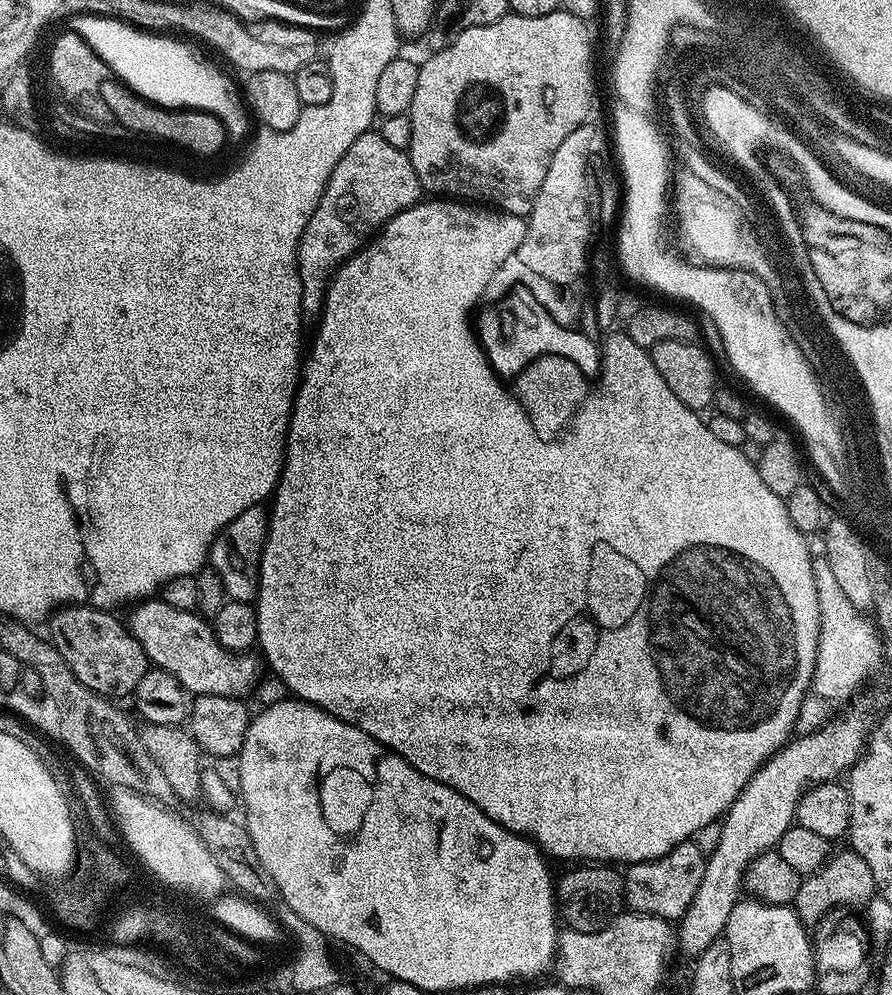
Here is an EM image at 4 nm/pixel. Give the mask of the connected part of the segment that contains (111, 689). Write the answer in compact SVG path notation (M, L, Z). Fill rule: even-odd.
M88 604L61 606L47 621L47 635L58 654L62 654L66 666L74 670L78 682L82 682L101 696L131 697L138 682L142 682L149 670L148 655L142 650L138 638L134 638L134 634L112 616L115 615L111 611L94 608Z

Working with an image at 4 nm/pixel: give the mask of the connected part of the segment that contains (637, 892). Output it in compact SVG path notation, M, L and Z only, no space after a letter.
M684 840L656 860L627 865L623 873L625 905L643 916L657 916L669 922L679 921L686 914L690 902L694 902L698 886L702 886L705 859L705 849L700 849L692 840Z

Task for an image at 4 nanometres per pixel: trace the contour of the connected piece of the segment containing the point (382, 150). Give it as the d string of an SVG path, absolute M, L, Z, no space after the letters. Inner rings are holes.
M376 130L366 131L359 136L354 146L350 146L350 150L346 150L346 154L342 154L340 161L334 166L328 185L324 187L322 198L314 214L310 214L310 222L306 222L306 230L300 239L298 270L302 282L303 315L319 317L320 311L324 309L324 293L328 291L328 282L335 276L336 269L369 243L398 213L407 208L413 208L415 204L420 203L421 199L420 179L407 151L390 146L390 143L386 142Z

